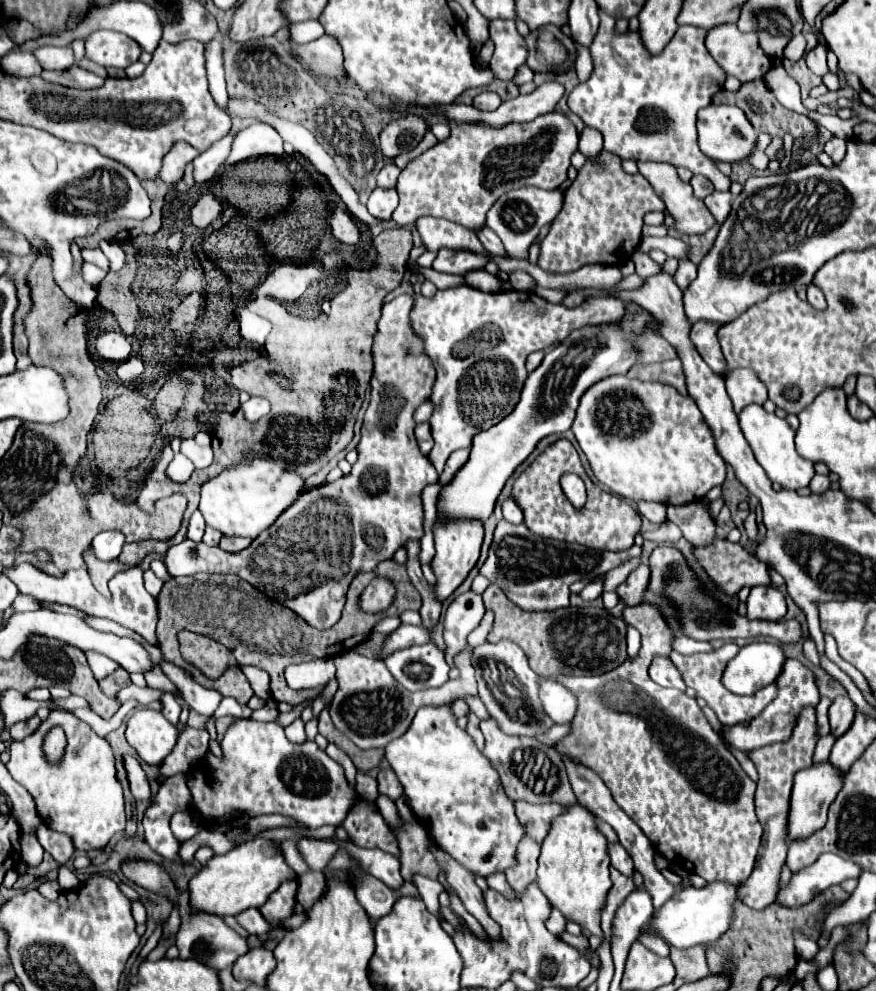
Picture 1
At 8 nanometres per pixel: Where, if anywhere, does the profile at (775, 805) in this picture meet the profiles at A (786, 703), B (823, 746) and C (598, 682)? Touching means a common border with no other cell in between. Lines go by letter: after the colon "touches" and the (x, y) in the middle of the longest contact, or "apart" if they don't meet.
A: touches (791, 731)
B: touches (814, 750)
C: touches (761, 835)

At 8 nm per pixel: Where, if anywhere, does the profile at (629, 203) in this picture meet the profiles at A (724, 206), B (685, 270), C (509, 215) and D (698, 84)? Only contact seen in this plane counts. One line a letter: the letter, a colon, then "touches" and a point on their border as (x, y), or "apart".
A: apart
B: apart
C: touches (560, 208)
D: touches (613, 153)

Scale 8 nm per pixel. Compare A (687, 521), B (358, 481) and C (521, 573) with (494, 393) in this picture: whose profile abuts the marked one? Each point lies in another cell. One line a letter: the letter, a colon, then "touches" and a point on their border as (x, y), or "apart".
A: apart
B: touches (423, 345)
C: apart

